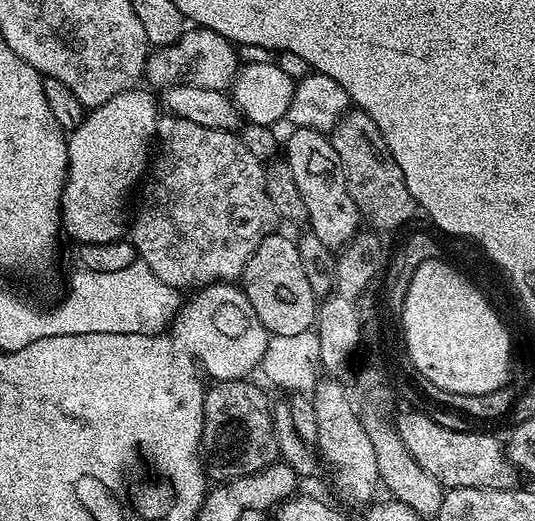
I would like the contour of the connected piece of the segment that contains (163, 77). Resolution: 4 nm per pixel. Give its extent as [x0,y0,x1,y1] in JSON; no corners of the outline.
[144,26,238,92]

